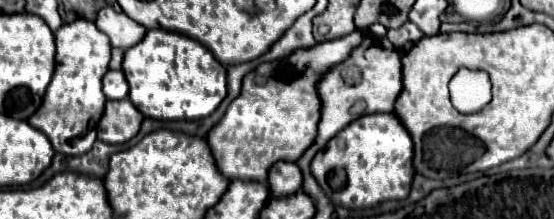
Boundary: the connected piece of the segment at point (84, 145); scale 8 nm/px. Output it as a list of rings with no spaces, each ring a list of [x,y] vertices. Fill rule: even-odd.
[[[87,19],[61,25],[55,31],[55,43],[55,73],[41,107],[29,117],[29,123],[47,135],[57,153],[85,155],[95,143],[95,127],[107,103],[101,91],[101,79],[109,69],[111,45],[107,35],[103,35],[95,23]]]

